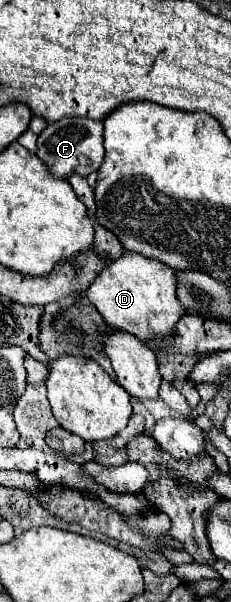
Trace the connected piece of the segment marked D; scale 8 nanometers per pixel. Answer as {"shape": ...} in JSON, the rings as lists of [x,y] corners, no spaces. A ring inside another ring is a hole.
{"shape":[[[125,251],[117,261],[111,261],[87,289],[87,299],[103,315],[111,327],[125,329],[139,339],[163,339],[173,333],[175,323],[183,317],[185,309],[175,295],[175,273],[171,267],[157,259]]]}

